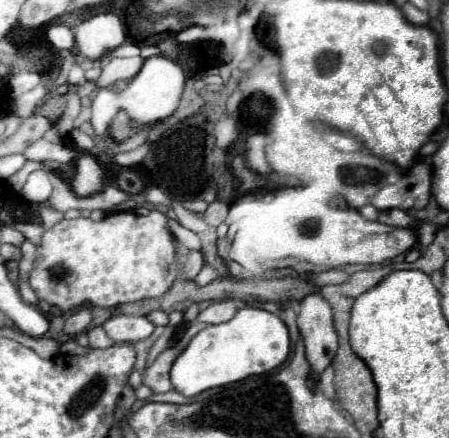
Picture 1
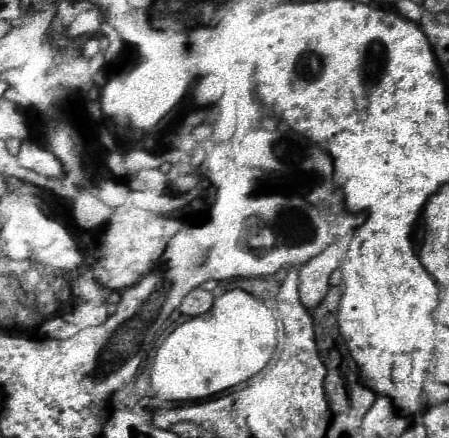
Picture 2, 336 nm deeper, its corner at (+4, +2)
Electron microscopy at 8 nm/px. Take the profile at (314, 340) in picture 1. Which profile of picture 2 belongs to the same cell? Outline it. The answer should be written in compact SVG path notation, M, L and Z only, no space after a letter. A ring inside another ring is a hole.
M334 242L330 244L322 254L310 258L310 262L304 262L300 266L300 302L306 308L316 308L322 298L326 296L330 284L328 278L332 274L332 270L338 268L338 262L342 258L344 252L344 244L342 242Z

